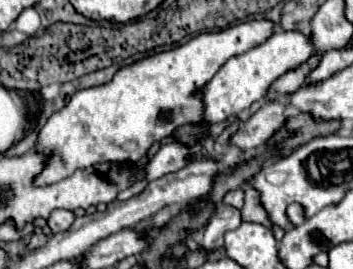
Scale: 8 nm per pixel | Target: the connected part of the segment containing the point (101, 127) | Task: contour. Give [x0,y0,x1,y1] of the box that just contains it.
[37,20,273,184]

